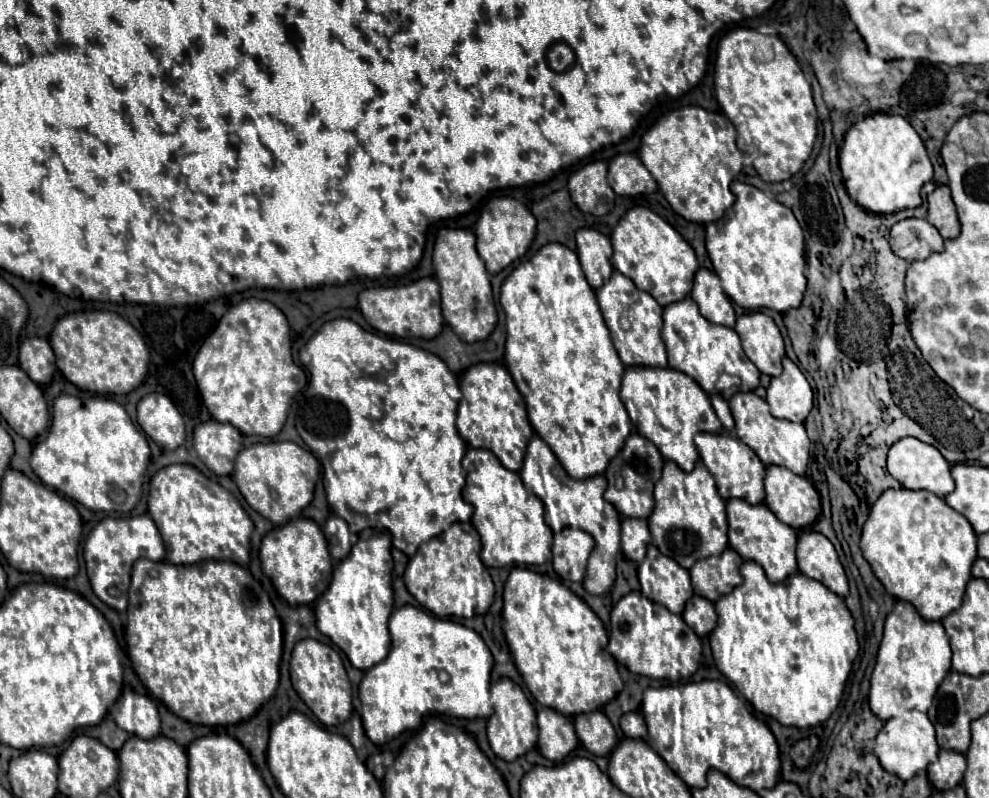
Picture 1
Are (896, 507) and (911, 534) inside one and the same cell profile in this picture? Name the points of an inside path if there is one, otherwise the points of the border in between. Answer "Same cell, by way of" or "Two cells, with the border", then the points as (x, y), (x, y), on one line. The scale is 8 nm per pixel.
Same cell, by way of (903, 521)

